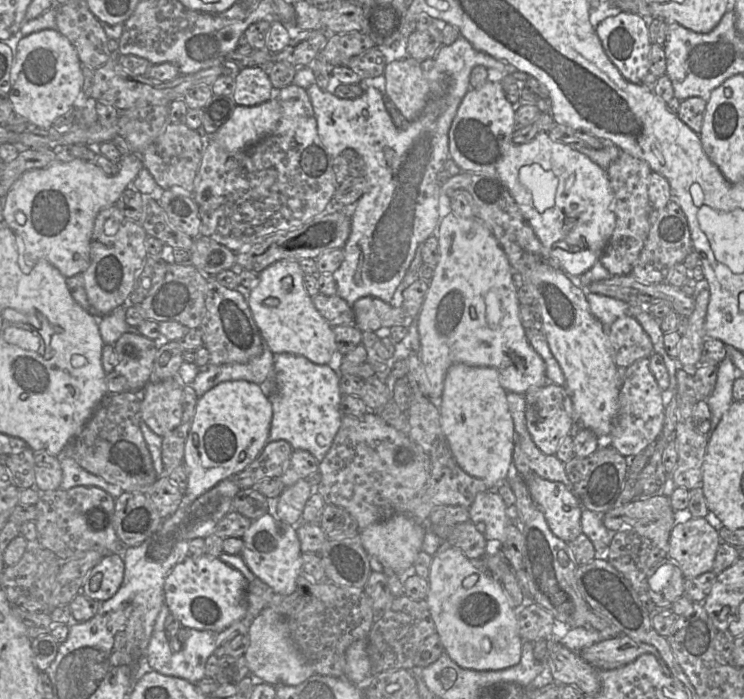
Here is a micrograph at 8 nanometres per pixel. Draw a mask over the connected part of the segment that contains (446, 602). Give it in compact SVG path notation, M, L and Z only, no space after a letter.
M450 545L449 548L442 552L437 552L431 561L429 579L429 589L426 597L426 602L433 619L436 633L438 634L441 643L444 647L444 651L450 656L450 658L461 668L475 670L475 671L498 671L508 669L519 663L522 653L522 639L519 634L518 627L518 610L520 608L514 608L511 606L511 601L504 590L503 586L498 580L493 578L487 572L482 572L476 568L472 561L467 558L464 553L457 547Z

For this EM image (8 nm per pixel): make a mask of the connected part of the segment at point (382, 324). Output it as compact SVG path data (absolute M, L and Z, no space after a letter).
M373 296L359 298L352 306L355 325L362 331L378 331L402 325L409 327L414 319L409 317L401 306L395 307Z

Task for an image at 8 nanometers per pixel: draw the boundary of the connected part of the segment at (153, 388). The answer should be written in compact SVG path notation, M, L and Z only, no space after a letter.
M168 378L157 383L148 382L140 394L141 419L161 438L181 422L183 386L175 378Z

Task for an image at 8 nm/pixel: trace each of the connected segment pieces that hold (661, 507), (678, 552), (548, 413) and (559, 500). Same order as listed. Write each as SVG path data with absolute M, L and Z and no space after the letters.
M664 494L654 495L633 499L621 507L613 507L602 515L602 523L608 530L616 533L650 524L667 513L676 513L670 505L669 497Z
M680 517L671 530L668 557L679 566L685 579L695 578L713 570L721 542L718 529L707 518Z
M547 381L529 389L525 394L525 419L527 430L538 449L546 455L556 455L561 441L575 423L575 413L566 387Z
M534 472L524 482L551 532L567 544L581 533L581 505L561 482L545 480Z

